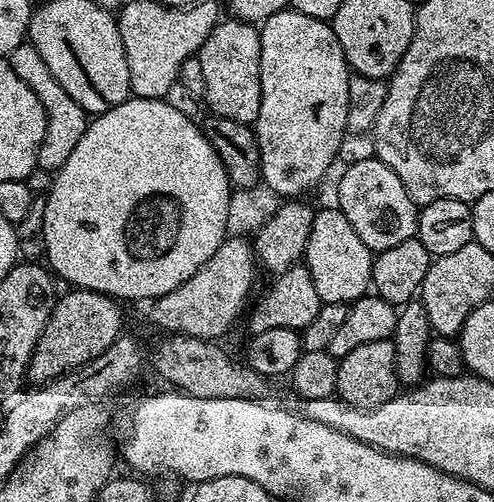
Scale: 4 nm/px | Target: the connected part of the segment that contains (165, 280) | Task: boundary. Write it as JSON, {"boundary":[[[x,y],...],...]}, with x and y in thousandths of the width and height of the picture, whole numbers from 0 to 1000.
{"boundary":[[[269,193],[255,197],[249,205],[235,209],[227,217],[219,217],[211,227],[180,239],[170,273],[162,273],[162,289],[154,289],[154,297],[146,297],[146,313],[138,313],[138,321],[130,321],[126,335],[109,349],[109,367],[103,369],[89,396],[93,414],[85,420],[85,484],[93,490],[95,518],[91,516],[91,522],[97,526],[99,538],[115,554],[142,564],[144,574],[168,580],[200,580],[213,588],[227,588],[241,600],[257,600],[255,596],[304,596],[302,600],[318,600],[328,588],[348,584],[348,576],[356,576],[356,568],[372,568],[372,560],[381,560],[381,552],[389,552],[389,544],[397,544],[397,536],[405,536],[405,528],[413,528],[413,520],[421,520],[421,512],[429,512],[429,504],[437,504],[437,496],[445,496],[449,482],[462,474],[457,442],[462,440],[464,396],[470,382],[466,355],[457,349],[457,339],[437,305],[437,297],[429,297],[421,273],[413,273],[407,251],[393,243],[395,239],[387,231],[364,225],[358,217],[348,217],[348,209],[340,209],[334,197],[273,197]]]}

